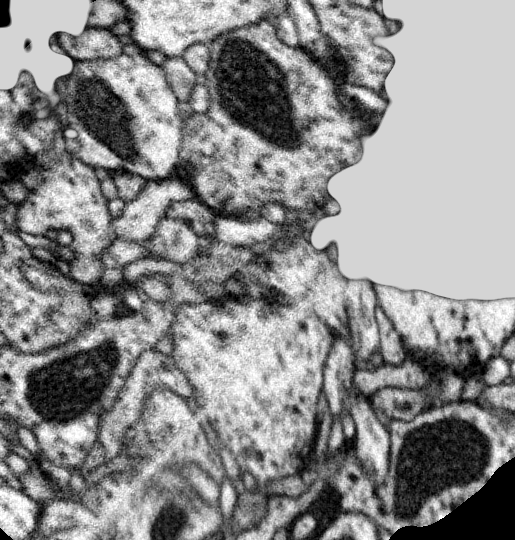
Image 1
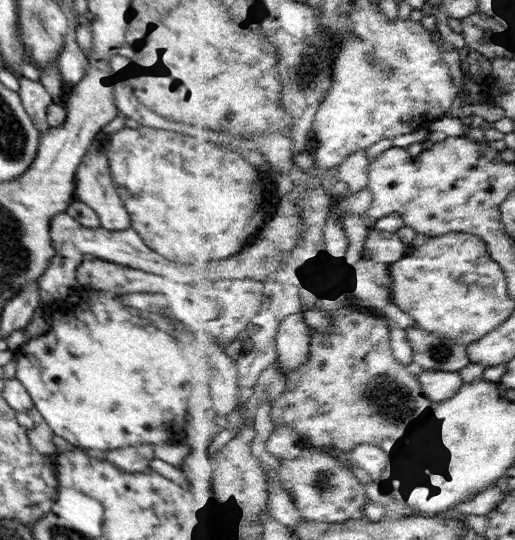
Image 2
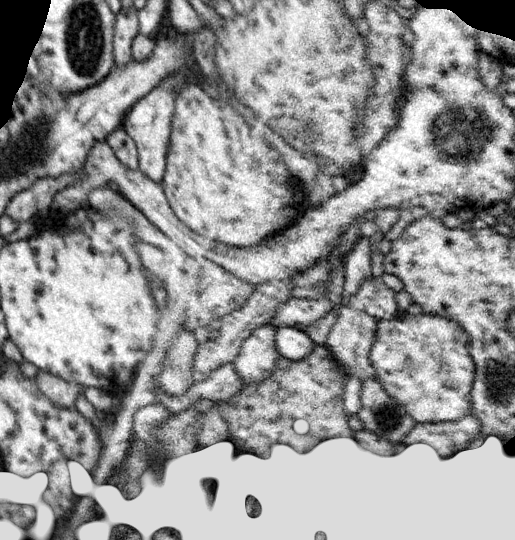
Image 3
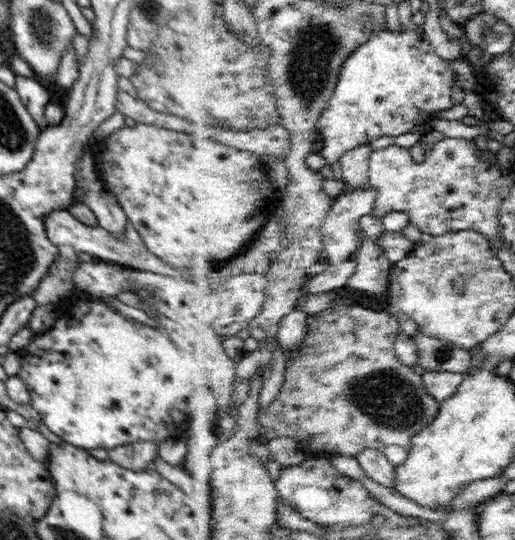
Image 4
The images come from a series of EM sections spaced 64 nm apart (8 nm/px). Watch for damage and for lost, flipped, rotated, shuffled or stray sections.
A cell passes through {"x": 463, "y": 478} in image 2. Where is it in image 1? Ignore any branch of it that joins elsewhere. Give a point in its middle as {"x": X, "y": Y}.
{"x": 168, "y": 9}

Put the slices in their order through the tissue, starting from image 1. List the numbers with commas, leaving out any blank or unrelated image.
1, 4, 2, 3

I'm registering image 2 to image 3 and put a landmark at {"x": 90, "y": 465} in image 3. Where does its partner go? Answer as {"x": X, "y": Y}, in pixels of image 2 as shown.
{"x": 187, "y": 517}

